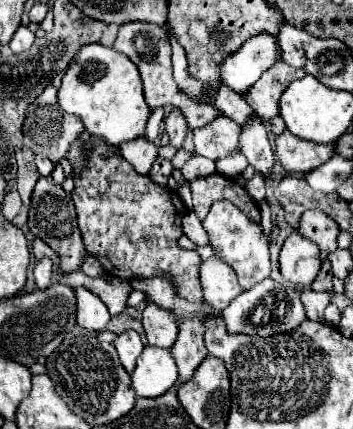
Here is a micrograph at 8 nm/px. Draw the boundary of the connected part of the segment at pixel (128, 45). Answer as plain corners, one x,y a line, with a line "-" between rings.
139,21
124,23
124,25
120,25
118,37
116,37
116,41
114,41
114,49
120,51
120,53
124,53
132,63
138,65
140,75
142,75
142,81
144,81
146,103
148,103
152,109
156,109
156,107
160,107
160,105
174,105
174,107
178,107
178,109
182,111
182,115
186,117
190,129
204,127
204,125
212,123
212,119
222,117
220,111
216,111
216,107
190,101
190,99
176,87
176,81
172,79
172,61
170,61
172,49
170,49
168,33
166,33
166,29
162,26

